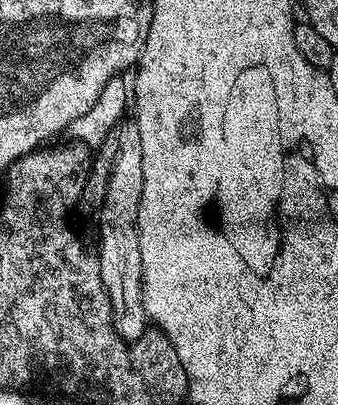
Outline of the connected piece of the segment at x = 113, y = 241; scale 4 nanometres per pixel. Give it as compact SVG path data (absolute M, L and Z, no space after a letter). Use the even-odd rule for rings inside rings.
M128 122L119 131L121 146L113 158L113 174L109 174L109 187L105 189L105 202L97 209L99 216L99 248L101 282L109 294L111 321L117 334L125 341L134 342L149 331L149 321L143 305L143 279L141 278L141 246L137 214L141 206L141 190L145 174L141 171L141 134L139 125Z

